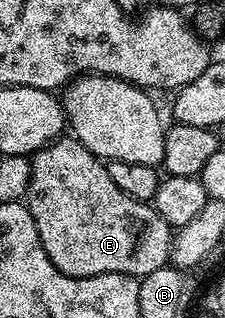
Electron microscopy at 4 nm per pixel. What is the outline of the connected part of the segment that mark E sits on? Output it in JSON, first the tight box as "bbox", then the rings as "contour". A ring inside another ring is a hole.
{"bbox":[26,136,173,279],"contour":[[[61,136],[37,150],[30,158],[32,171],[26,195],[30,216],[34,216],[34,228],[38,228],[38,240],[46,248],[46,256],[66,276],[85,278],[99,274],[129,274],[134,279],[144,278],[150,272],[169,265],[172,257],[173,227],[158,216],[147,202],[126,196],[114,180],[110,180],[107,165],[89,152],[81,142],[71,136]]]}

